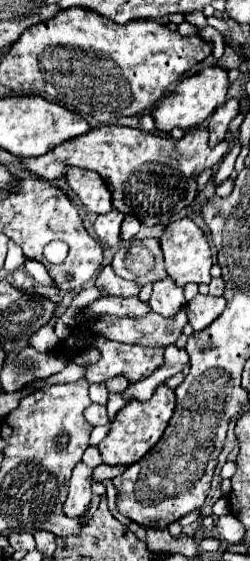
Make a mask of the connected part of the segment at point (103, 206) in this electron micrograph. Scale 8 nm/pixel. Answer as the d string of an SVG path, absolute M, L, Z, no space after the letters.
M72 167L66 173L66 181L70 183L76 197L94 213L108 213L114 209L112 195L108 185L104 185L104 179L98 173Z

